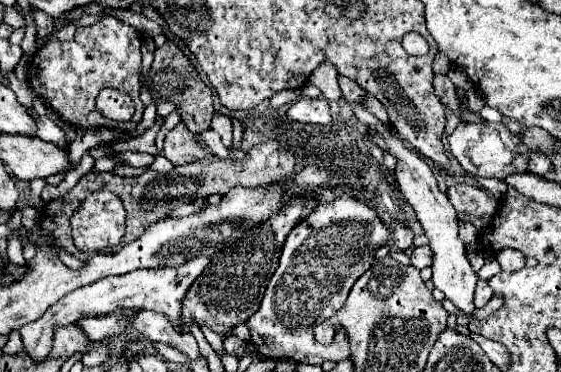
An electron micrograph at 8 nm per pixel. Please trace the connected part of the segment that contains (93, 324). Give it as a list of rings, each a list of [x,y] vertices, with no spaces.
[[[119,311],[119,313],[111,313],[111,315],[103,315],[103,317],[83,317],[75,325],[79,325],[79,329],[91,341],[97,341],[97,339],[113,337],[113,335],[119,335],[121,331],[125,331],[127,315],[125,315],[125,311]]]

